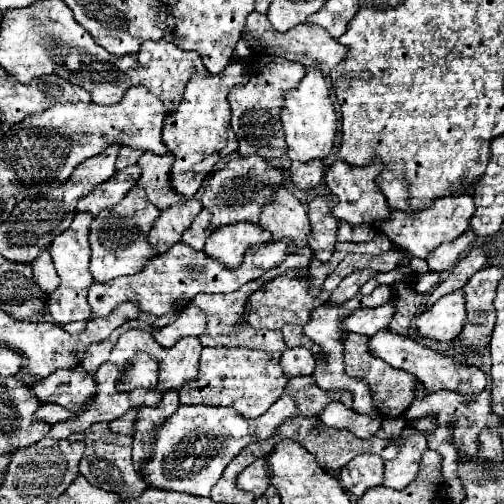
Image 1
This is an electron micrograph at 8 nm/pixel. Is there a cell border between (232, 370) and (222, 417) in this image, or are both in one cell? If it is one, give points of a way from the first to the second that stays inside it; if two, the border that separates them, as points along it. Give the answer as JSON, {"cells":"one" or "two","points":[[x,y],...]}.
{"cells":"two","points":[[180,405],[231,407],[240,412],[245,418],[255,419],[265,414],[283,395],[289,379]]}

